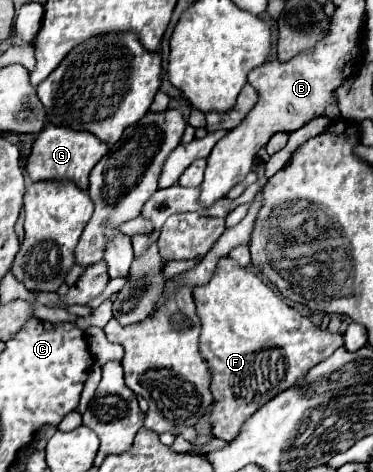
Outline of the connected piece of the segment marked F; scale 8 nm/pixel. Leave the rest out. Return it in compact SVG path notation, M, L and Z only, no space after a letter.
M222 257L208 285L192 289L200 317L200 355L212 373L214 405L208 415L212 435L232 441L242 423L268 399L296 385L308 369L344 345L340 333L322 331L308 317L286 305L256 273Z

